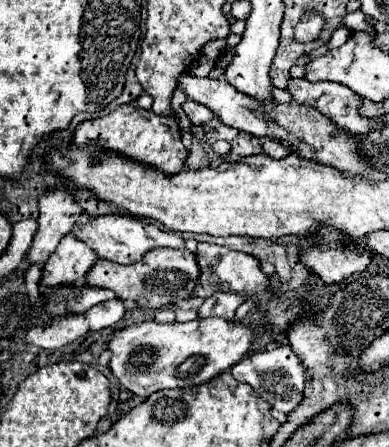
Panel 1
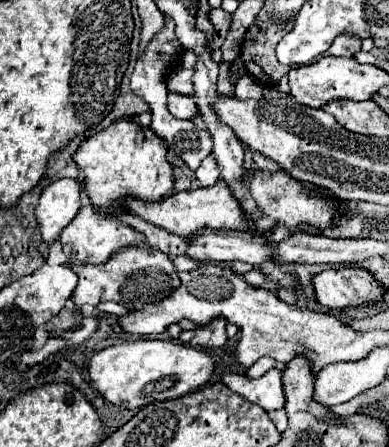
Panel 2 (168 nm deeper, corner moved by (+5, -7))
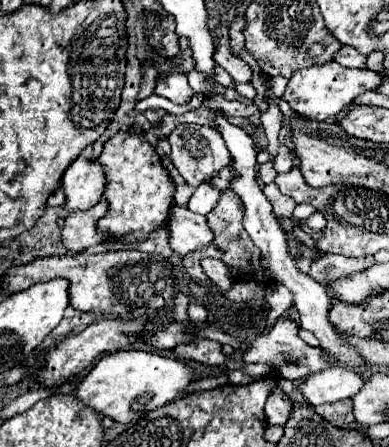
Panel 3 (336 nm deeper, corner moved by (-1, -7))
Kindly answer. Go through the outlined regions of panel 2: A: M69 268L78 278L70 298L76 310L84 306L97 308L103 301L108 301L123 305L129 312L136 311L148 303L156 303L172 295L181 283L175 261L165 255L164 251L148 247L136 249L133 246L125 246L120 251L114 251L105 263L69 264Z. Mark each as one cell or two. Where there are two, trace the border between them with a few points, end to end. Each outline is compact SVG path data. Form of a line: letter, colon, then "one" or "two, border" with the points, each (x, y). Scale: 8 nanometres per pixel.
A: one

